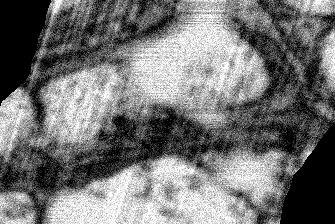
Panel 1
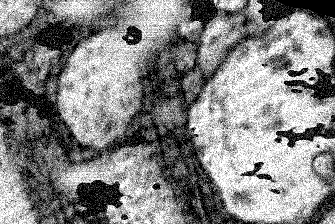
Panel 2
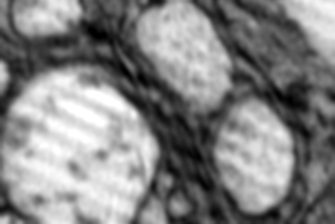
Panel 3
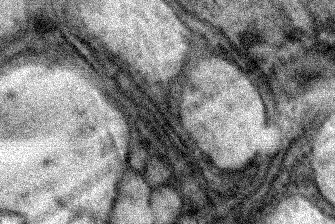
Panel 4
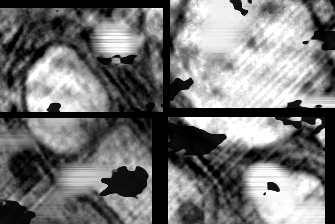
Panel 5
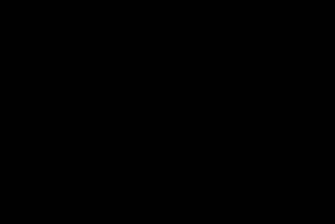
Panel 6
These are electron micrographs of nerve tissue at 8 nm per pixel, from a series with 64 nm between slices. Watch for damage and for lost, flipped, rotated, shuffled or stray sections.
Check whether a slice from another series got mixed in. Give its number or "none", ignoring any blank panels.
none

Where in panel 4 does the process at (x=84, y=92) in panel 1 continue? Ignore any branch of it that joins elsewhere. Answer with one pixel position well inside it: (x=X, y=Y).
(x=124, y=13)

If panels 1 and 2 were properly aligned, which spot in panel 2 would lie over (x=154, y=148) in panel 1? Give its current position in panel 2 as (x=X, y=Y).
(x=184, y=143)

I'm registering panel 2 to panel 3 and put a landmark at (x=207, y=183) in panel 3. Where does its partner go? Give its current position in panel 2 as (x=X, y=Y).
(x=152, y=70)

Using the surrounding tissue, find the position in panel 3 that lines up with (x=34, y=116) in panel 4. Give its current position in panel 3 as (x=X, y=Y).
(x=69, y=125)

